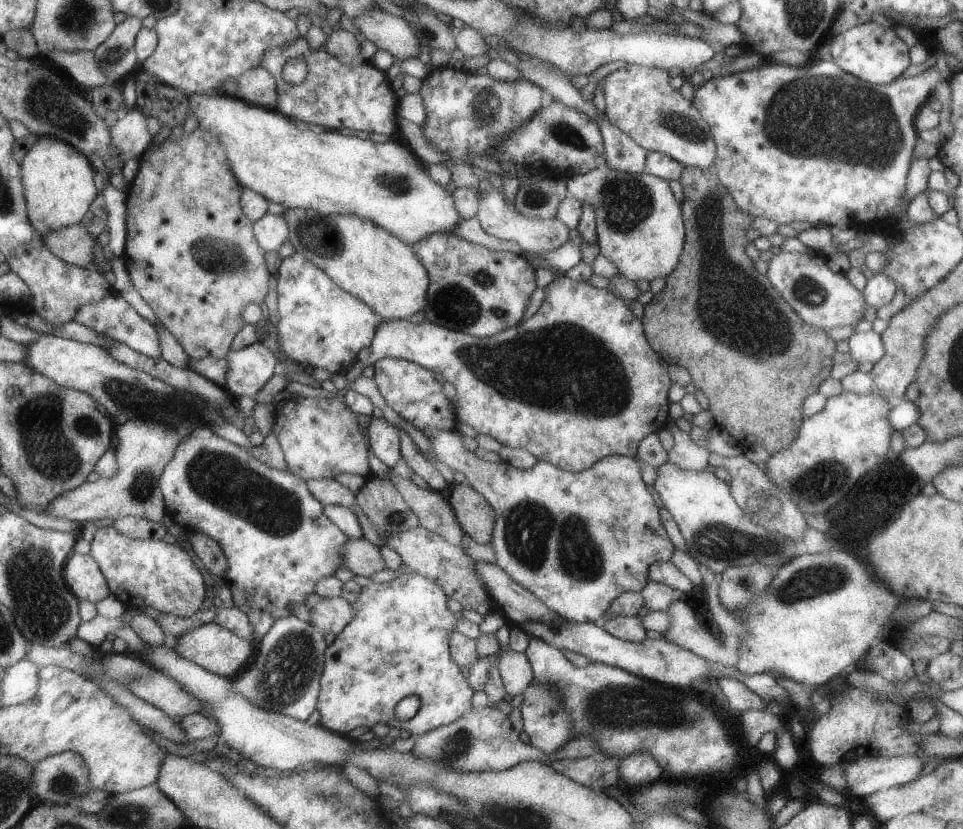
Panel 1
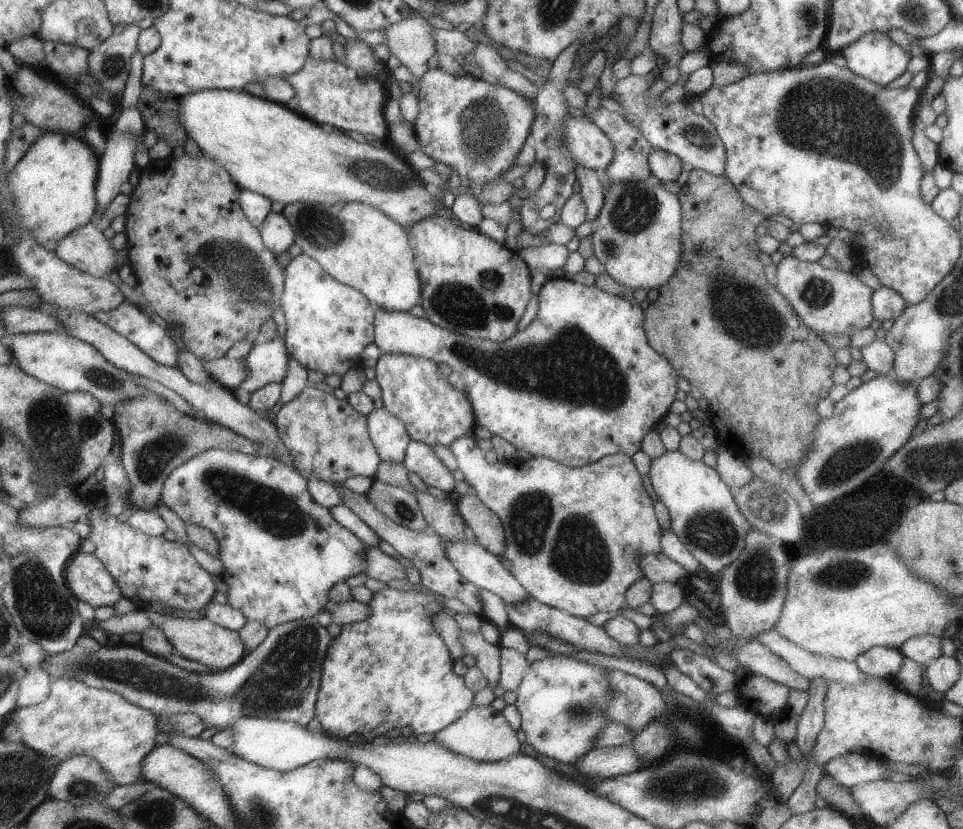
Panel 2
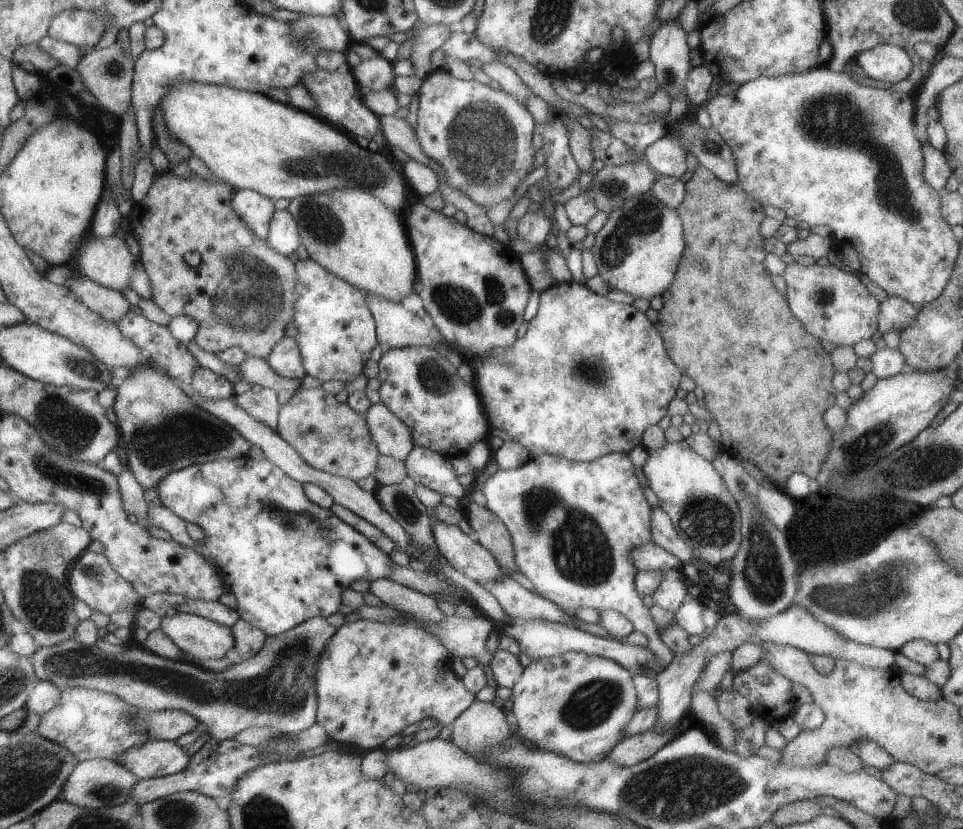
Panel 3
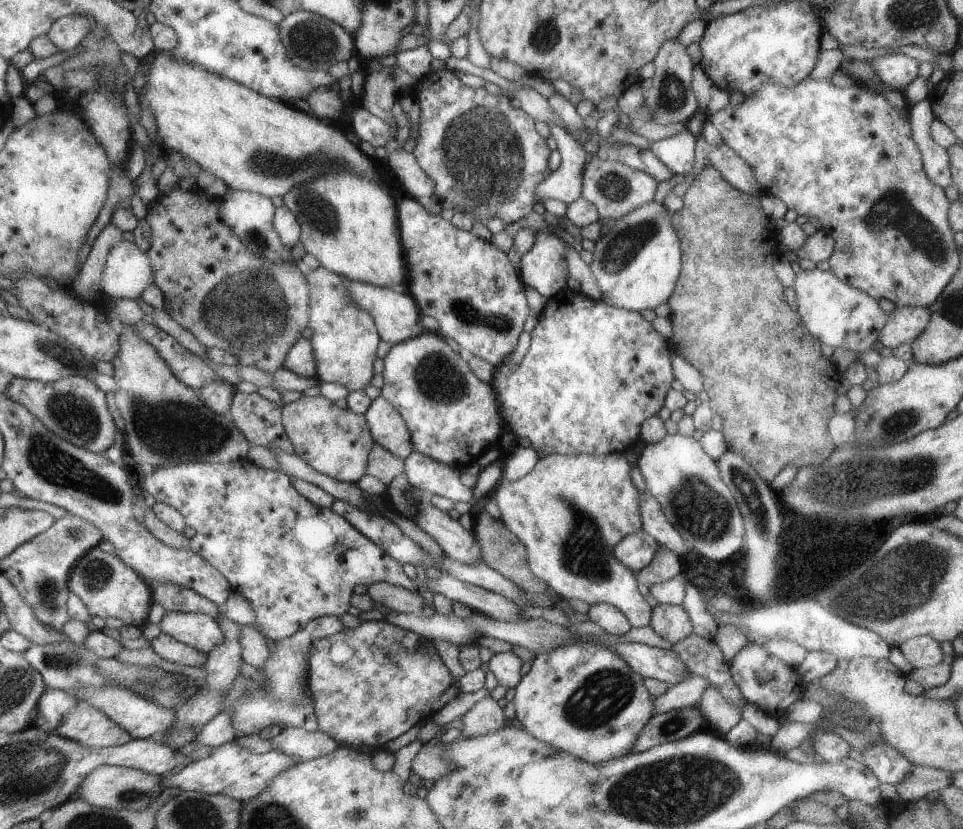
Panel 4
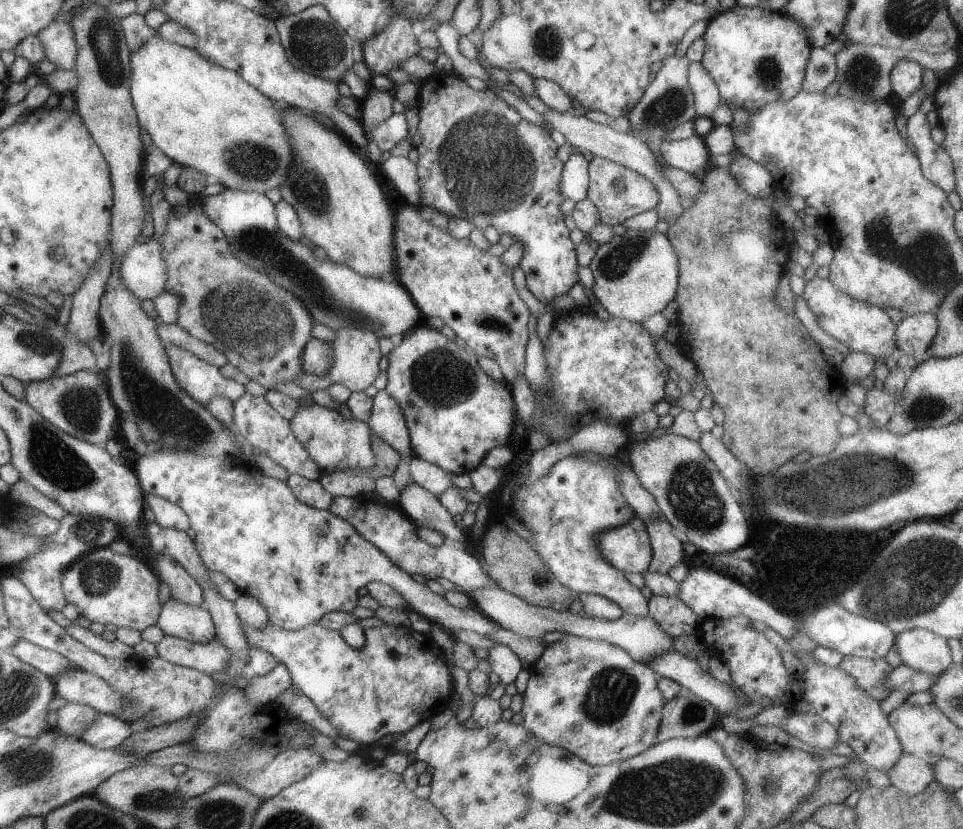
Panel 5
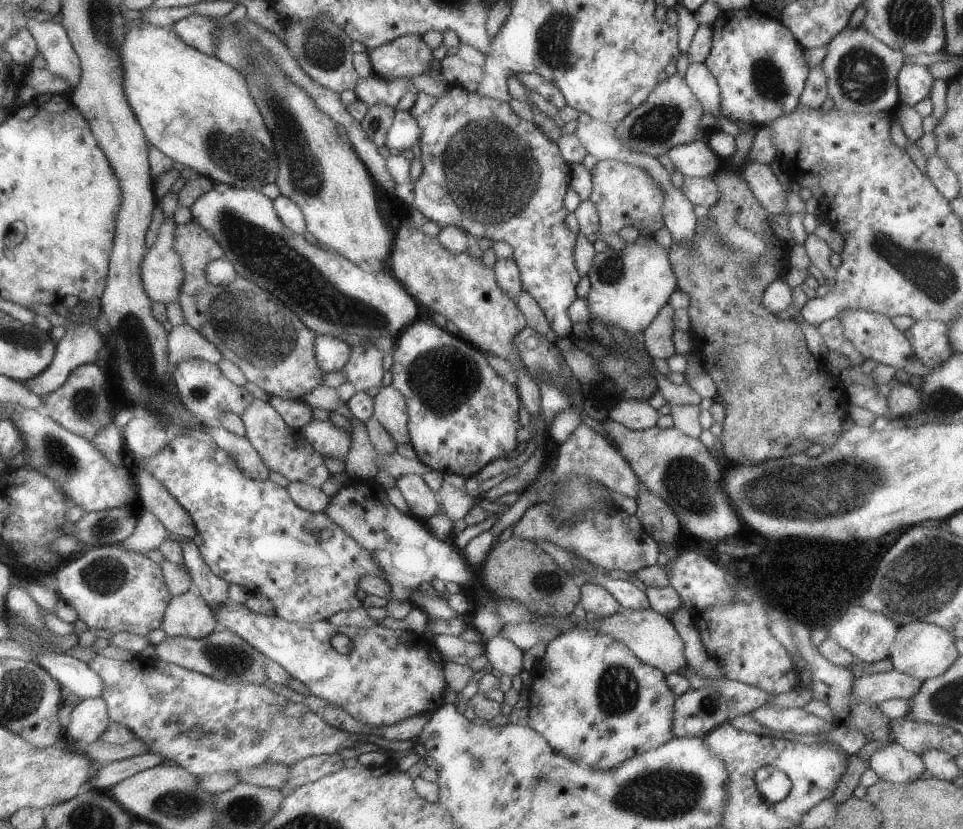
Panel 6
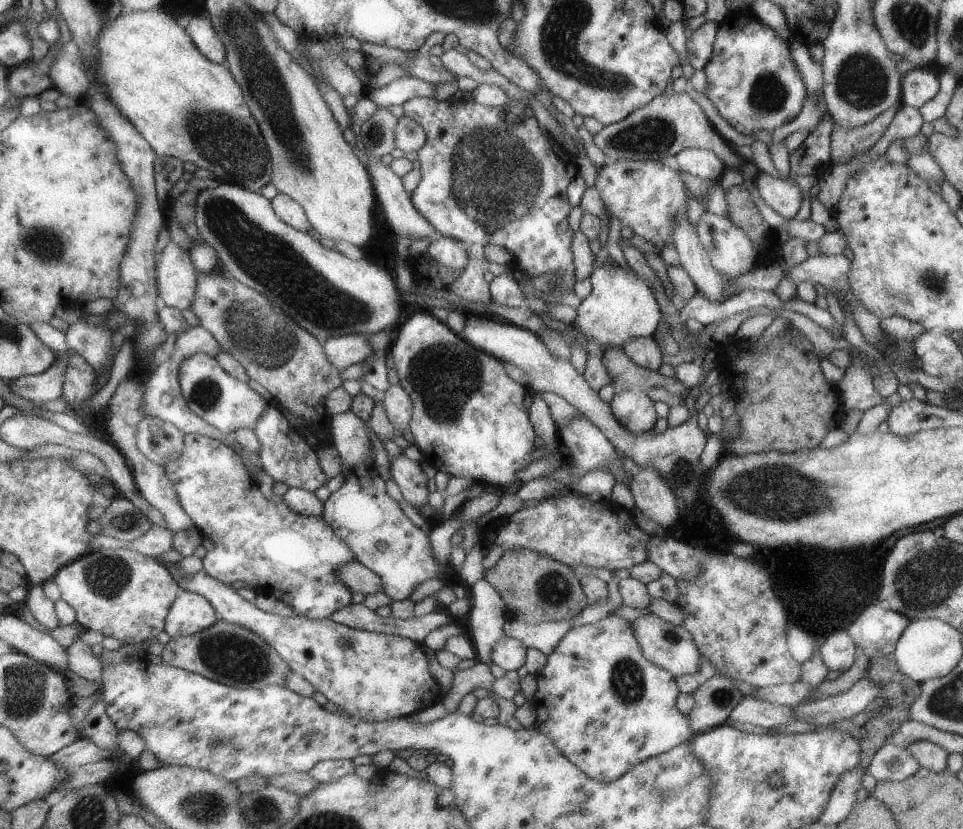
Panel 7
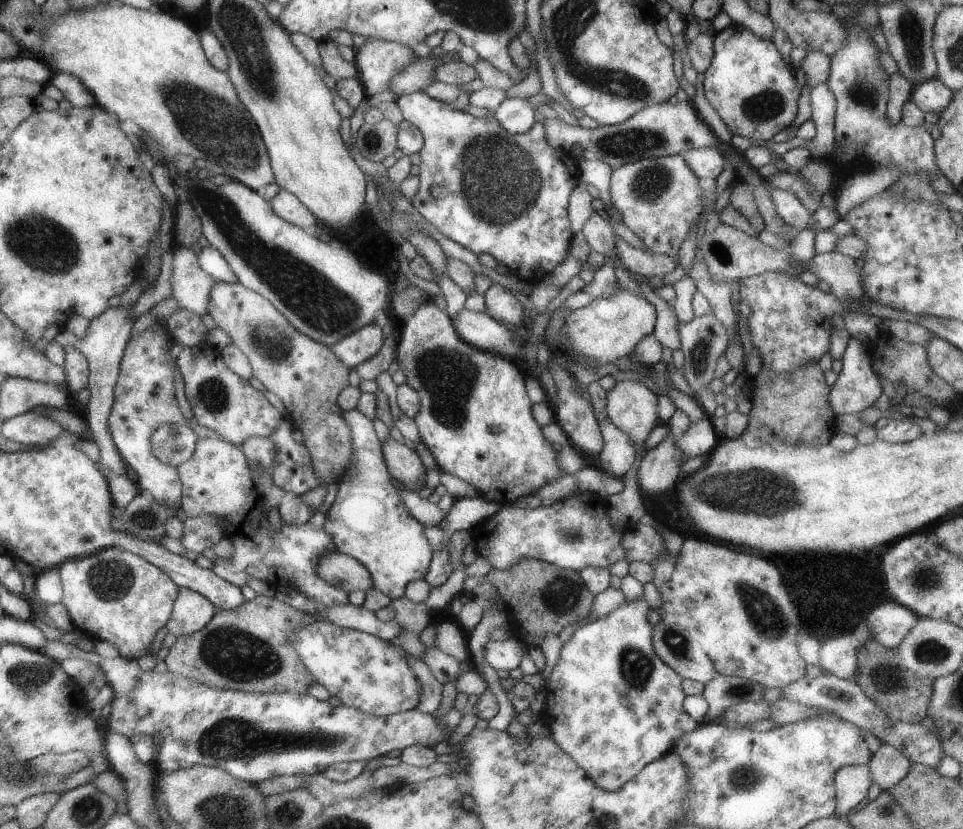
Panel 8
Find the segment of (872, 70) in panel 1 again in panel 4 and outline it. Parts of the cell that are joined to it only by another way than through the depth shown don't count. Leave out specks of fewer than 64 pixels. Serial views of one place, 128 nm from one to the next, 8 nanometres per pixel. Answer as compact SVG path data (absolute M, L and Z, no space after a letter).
M895 53L880 56L870 61L872 68L876 70L874 74L880 78L887 89L904 92L912 83L912 80L918 76L919 63L904 54Z

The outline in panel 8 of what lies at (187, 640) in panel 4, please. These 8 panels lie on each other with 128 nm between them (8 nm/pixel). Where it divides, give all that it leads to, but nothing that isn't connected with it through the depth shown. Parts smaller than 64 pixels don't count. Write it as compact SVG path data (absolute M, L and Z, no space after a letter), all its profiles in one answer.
M180 588L170 620L166 624L174 636L187 636L200 631L216 615L217 609L204 596Z

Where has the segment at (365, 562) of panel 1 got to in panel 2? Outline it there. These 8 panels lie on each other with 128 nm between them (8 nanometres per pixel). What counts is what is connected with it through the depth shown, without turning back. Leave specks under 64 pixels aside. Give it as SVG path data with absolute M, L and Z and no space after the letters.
M376 546L366 548L366 572L364 574L367 578L374 578L384 583L406 578L405 567Z

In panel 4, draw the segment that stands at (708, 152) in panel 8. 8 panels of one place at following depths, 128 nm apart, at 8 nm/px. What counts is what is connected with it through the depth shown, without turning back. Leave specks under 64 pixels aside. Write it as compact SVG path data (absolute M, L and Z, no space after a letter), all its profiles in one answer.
M688 130L678 132L674 136L668 136L660 141L650 141L650 152L672 174L686 175L694 168L694 152L697 138Z

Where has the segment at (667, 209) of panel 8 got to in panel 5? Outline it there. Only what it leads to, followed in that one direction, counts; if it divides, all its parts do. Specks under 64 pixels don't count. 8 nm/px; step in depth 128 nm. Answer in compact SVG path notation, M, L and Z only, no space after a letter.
M594 156L588 163L588 192L587 198L599 210L599 220L608 226L622 224L624 220L641 214L651 208L657 208L660 202L659 190L651 180L637 173L635 170L626 168L600 156Z

